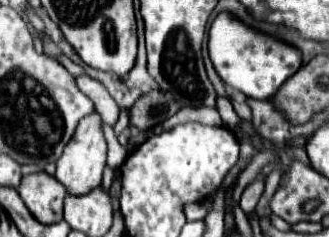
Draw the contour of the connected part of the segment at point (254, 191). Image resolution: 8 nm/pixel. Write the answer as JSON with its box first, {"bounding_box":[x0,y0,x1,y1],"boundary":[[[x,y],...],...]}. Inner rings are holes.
{"bounding_box":[239,179,265,214],"boundary":[[[256,179],[243,191],[239,205],[246,214],[255,211],[256,205],[264,191],[264,186],[265,183],[262,179]]]}

